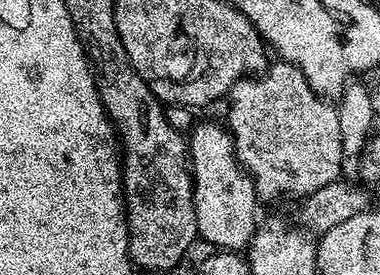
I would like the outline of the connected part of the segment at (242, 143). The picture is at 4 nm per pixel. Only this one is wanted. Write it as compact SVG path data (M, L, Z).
M270 63L256 78L237 81L227 97L227 131L233 139L234 154L245 174L253 180L256 195L262 201L277 200L280 196L304 198L315 190L342 179L343 145L340 141L336 107L328 99L317 95L317 91L309 85L307 78L303 78L303 74L295 65L276 63Z

